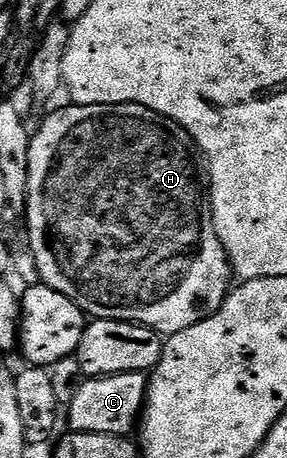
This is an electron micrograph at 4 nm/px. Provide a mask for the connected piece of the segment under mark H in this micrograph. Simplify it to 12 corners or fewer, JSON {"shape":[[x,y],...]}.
{"shape":[[140,105],[34,130],[38,280],[160,335],[233,288],[205,158]]}

